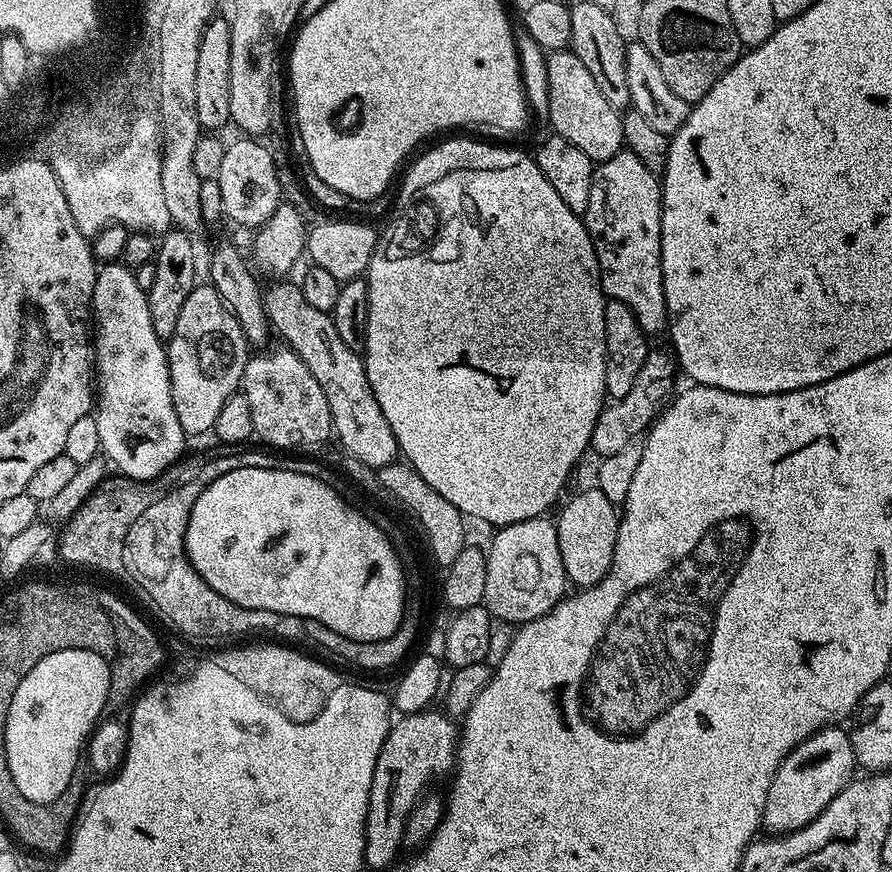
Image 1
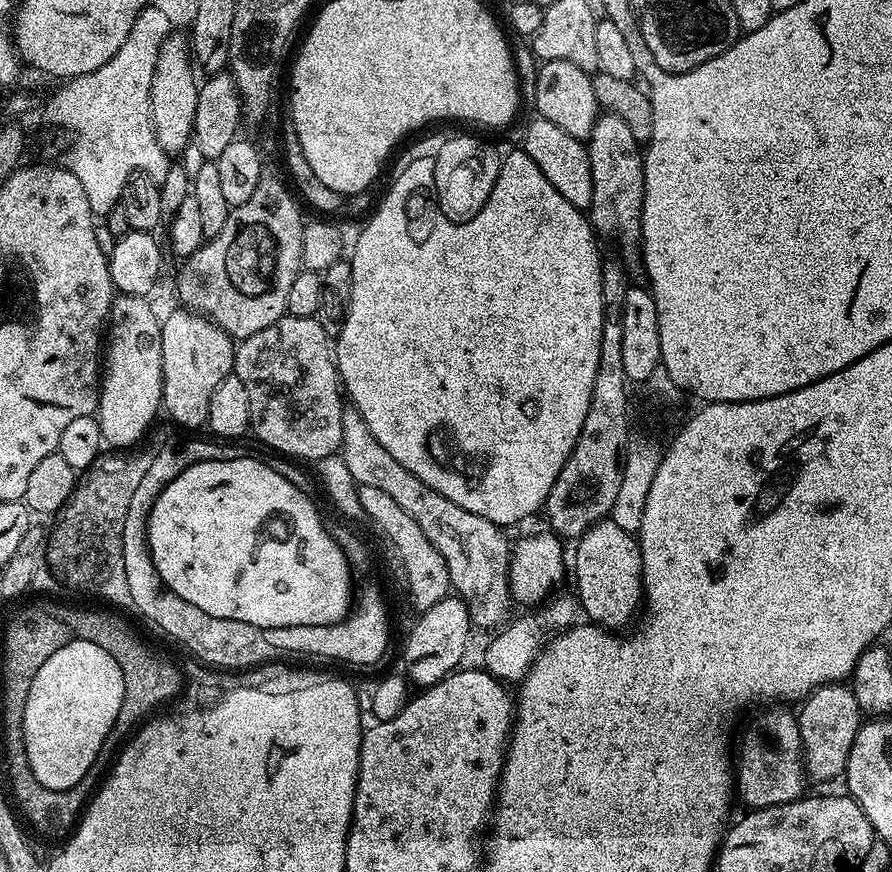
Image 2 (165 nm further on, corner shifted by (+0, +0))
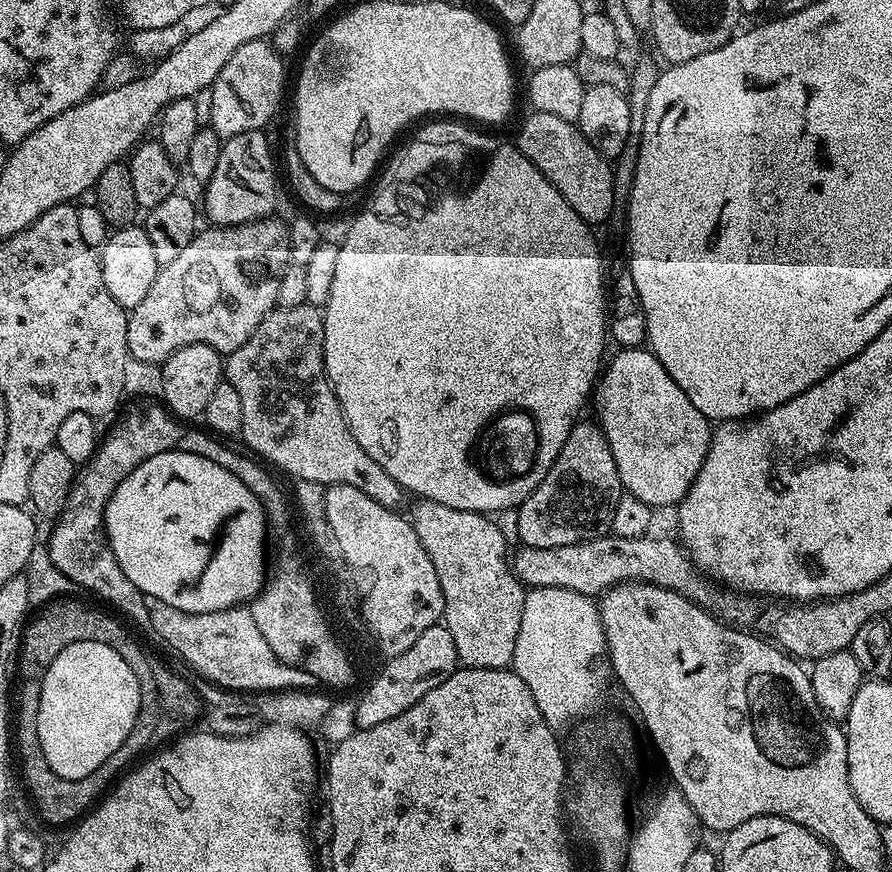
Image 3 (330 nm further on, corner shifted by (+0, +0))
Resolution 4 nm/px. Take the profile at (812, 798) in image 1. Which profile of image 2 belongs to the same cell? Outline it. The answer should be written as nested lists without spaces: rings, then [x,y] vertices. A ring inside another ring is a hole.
[[[847,683],[823,684],[799,705],[798,719],[800,737],[804,743],[804,763],[806,776],[812,780],[832,780],[843,777],[848,766],[850,750],[854,746],[854,738],[862,723],[862,713],[858,706],[858,698],[854,698],[851,687]]]

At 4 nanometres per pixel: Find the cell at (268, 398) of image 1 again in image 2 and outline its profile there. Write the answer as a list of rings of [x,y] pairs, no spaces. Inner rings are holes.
[[[285,314],[274,322],[274,326],[266,326],[266,330],[258,330],[258,334],[250,334],[250,338],[239,341],[234,374],[242,378],[242,386],[246,386],[246,395],[250,398],[251,435],[256,435],[266,447],[280,452],[276,454],[281,457],[295,458],[300,462],[315,462],[339,453],[342,414],[346,406],[329,334],[322,330],[315,316],[298,318]]]

